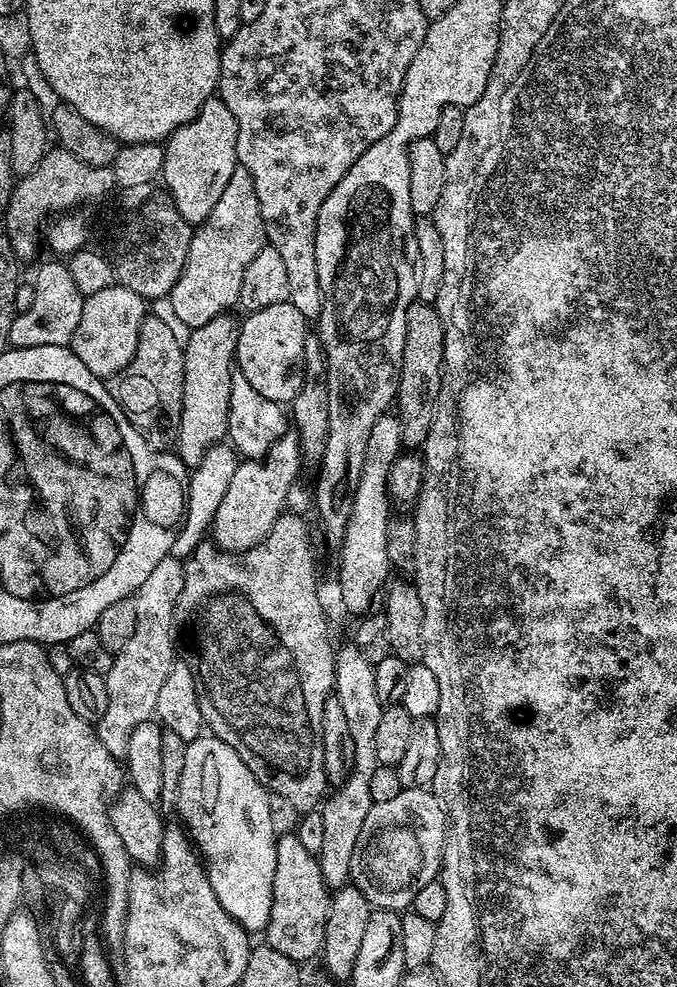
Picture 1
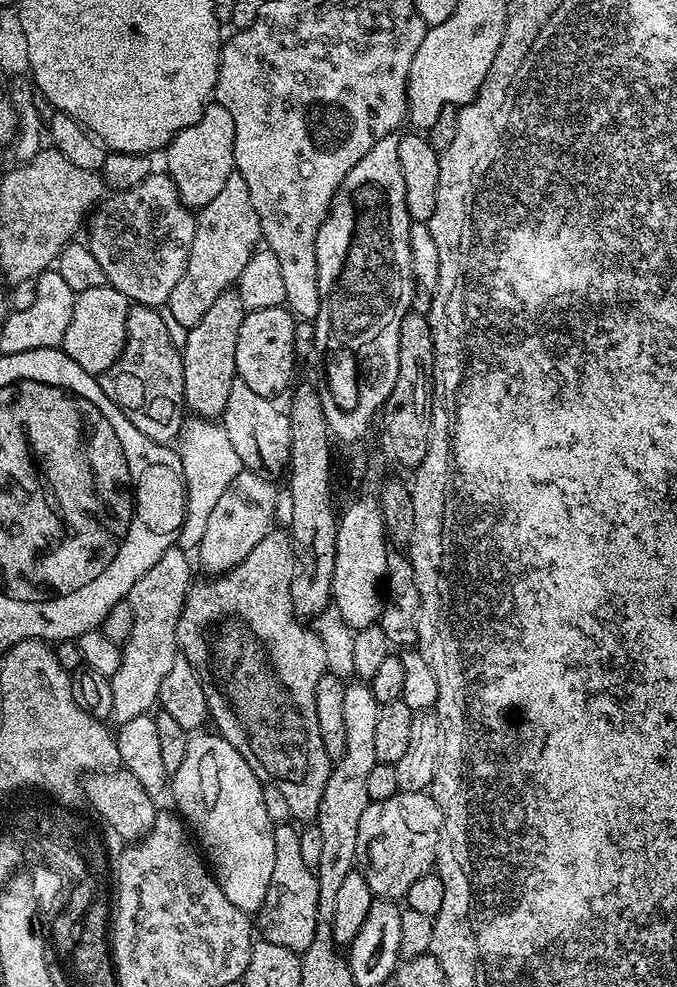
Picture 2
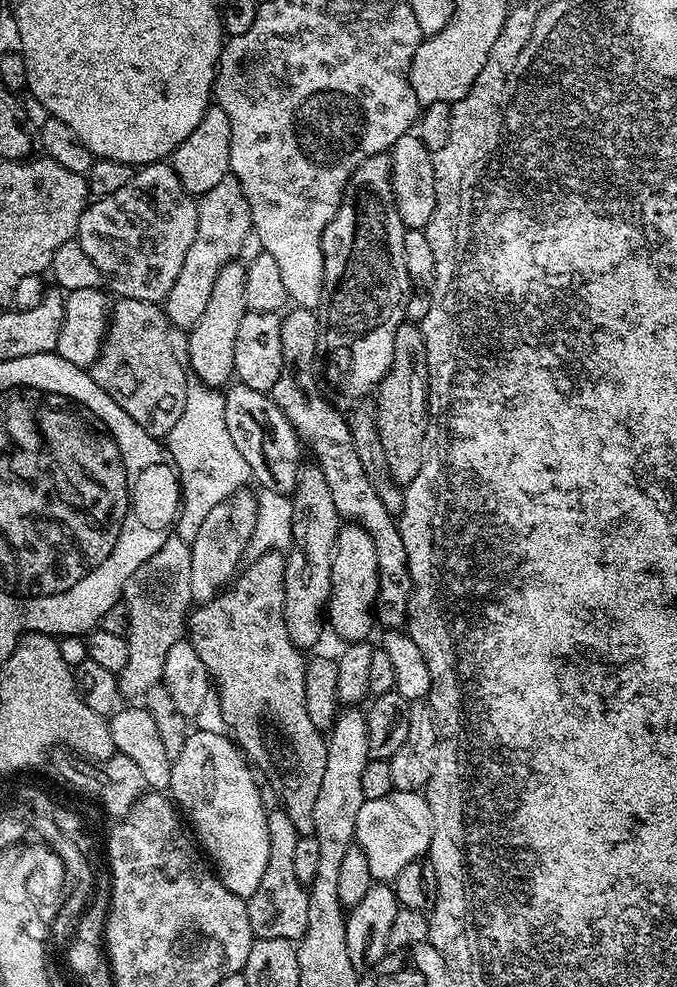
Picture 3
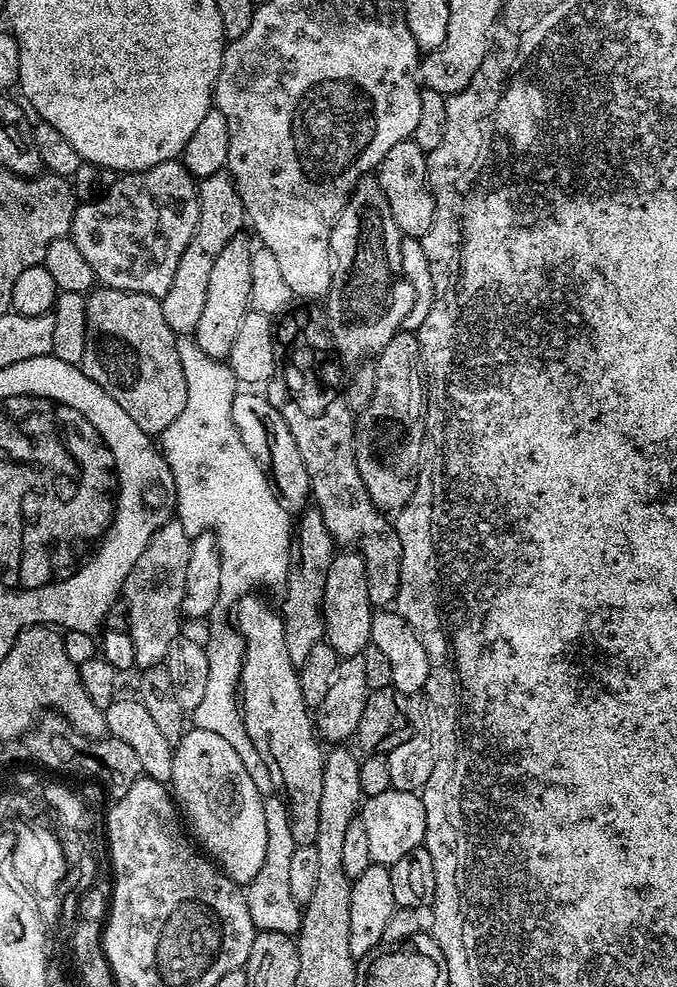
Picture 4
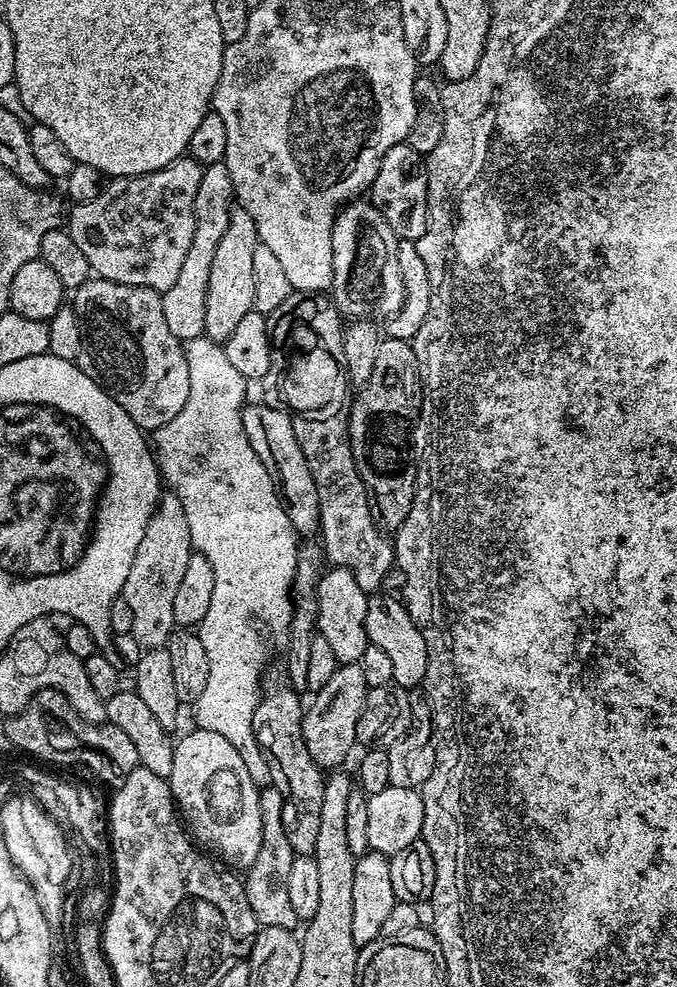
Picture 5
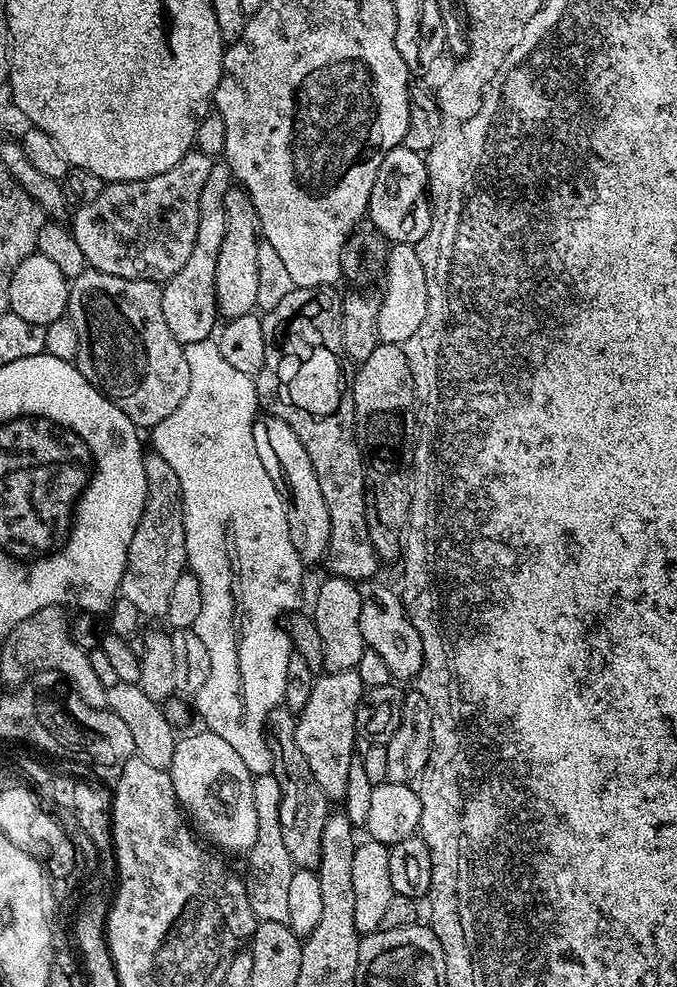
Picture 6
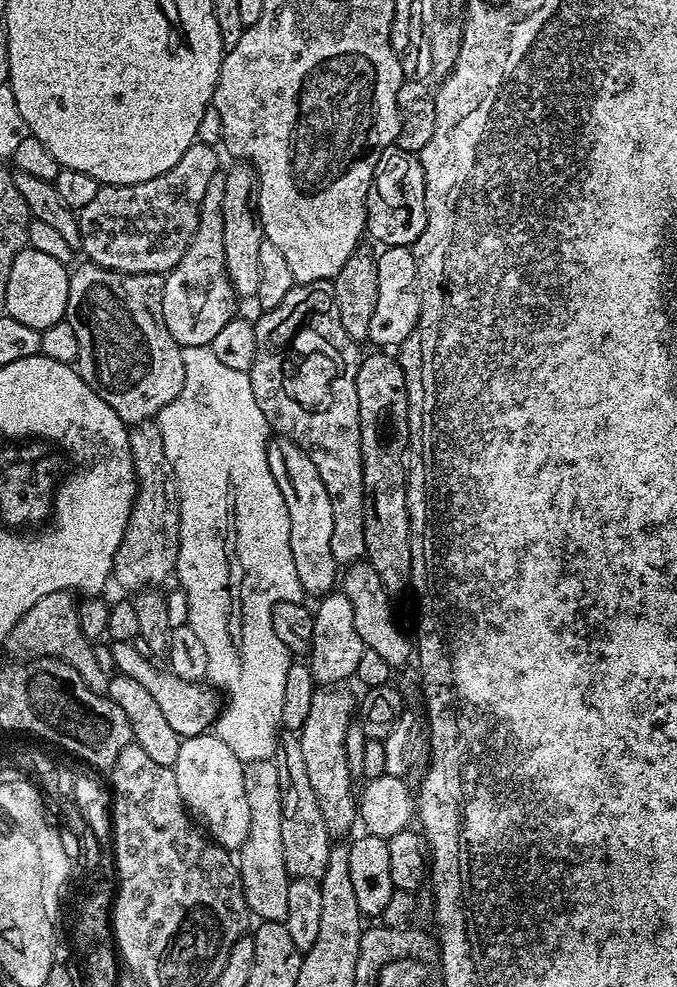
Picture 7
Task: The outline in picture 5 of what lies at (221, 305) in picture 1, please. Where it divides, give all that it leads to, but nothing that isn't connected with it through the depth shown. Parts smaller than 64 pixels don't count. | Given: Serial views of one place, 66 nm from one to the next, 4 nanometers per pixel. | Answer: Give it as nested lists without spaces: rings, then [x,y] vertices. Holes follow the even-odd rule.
[[[223,162],[209,164],[202,174],[202,182],[198,182],[198,194],[194,194],[194,238],[190,241],[190,250],[186,254],[186,262],[182,262],[182,270],[170,290],[162,294],[162,314],[166,314],[166,326],[170,326],[170,334],[181,342],[193,340],[204,335],[206,326],[206,286],[210,286],[210,262],[218,250],[218,241],[226,226],[230,226],[230,210],[234,207],[234,193],[230,182],[230,170],[226,170]]]

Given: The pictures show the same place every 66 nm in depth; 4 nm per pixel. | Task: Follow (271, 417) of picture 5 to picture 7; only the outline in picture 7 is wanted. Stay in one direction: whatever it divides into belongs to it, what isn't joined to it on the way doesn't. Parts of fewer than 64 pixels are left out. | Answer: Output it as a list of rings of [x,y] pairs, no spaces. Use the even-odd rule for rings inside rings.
[[[277,435],[269,439],[268,465],[270,474],[274,474],[274,482],[278,482],[282,502],[286,502],[286,510],[290,514],[290,554],[294,554],[294,570],[298,570],[298,582],[302,582],[309,597],[323,598],[338,584],[338,565],[334,554],[330,554],[330,533],[334,530],[334,510],[330,507],[330,494],[326,494],[326,486],[322,486],[322,478],[318,478],[314,462],[310,462],[310,458],[295,441],[287,440],[285,436]]]

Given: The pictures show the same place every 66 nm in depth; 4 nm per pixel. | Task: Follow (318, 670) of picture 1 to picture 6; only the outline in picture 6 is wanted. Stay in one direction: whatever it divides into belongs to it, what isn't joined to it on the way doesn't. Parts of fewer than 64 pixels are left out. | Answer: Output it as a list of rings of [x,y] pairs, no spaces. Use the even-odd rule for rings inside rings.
[[[287,707],[275,708],[269,714],[266,735],[268,746],[272,750],[271,773],[278,778],[278,786],[282,790],[280,821],[286,851],[290,853],[296,868],[315,870],[320,866],[322,830],[330,815],[328,795],[324,793],[322,786],[318,786],[318,782],[314,782],[314,774],[310,774],[310,762],[306,762],[306,758],[302,758],[302,750],[298,750],[296,716]]]

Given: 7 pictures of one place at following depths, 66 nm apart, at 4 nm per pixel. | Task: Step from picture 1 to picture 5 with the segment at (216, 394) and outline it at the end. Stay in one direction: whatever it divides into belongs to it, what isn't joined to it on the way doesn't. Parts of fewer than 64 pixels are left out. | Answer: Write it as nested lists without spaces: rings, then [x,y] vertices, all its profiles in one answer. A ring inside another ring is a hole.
[[[234,206],[230,210],[230,226],[226,226],[218,250],[210,262],[210,286],[206,286],[206,326],[204,335],[223,344],[238,327],[238,321],[254,311],[254,250],[260,243],[258,226],[246,210]]]

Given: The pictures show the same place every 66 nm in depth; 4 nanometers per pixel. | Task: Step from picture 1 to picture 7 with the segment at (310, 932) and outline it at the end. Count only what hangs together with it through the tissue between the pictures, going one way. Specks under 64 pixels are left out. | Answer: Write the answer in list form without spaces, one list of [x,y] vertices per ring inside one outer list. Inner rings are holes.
[[[259,760],[244,764],[242,783],[246,786],[246,803],[250,806],[250,834],[246,834],[246,842],[238,850],[238,871],[244,901],[257,921],[282,924],[288,916],[286,890],[290,877],[282,862],[282,798],[275,763]]]

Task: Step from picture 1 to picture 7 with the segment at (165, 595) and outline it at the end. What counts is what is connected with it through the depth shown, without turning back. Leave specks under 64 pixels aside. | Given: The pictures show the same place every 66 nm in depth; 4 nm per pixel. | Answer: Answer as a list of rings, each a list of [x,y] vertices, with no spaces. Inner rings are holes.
[[[154,422],[137,424],[129,431],[132,469],[136,471],[136,498],[132,501],[130,518],[122,542],[112,560],[111,579],[128,594],[160,586],[176,571],[180,545],[180,496],[176,493],[176,479],[162,446],[160,428]]]

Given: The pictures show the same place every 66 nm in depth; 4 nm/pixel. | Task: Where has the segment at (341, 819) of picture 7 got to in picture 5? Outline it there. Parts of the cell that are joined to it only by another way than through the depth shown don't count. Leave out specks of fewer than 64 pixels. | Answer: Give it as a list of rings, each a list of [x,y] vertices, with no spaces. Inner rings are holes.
[[[357,662],[336,667],[334,674],[330,674],[330,682],[326,682],[326,686],[322,686],[322,690],[318,690],[311,697],[312,701],[307,701],[304,710],[304,721],[302,722],[302,738],[306,750],[310,750],[310,758],[314,758],[314,762],[320,769],[339,769],[343,765],[340,763],[351,754],[352,748],[357,747],[356,727],[358,726],[358,714],[362,714],[362,706],[366,702],[367,693],[366,677],[362,674],[362,666]]]

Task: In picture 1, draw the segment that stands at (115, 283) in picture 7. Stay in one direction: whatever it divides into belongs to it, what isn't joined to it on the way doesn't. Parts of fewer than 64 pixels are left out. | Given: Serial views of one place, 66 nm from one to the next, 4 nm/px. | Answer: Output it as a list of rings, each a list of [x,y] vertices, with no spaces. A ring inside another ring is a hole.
[[[145,315],[138,334],[134,358],[116,376],[107,377],[108,392],[124,409],[126,418],[144,436],[151,448],[168,450],[176,444],[182,414],[184,349],[162,318]]]

